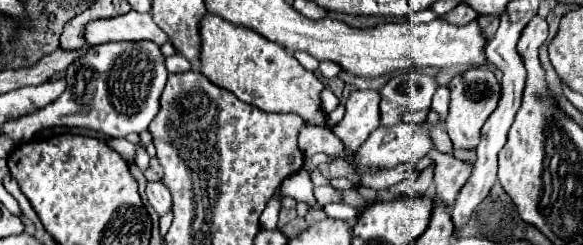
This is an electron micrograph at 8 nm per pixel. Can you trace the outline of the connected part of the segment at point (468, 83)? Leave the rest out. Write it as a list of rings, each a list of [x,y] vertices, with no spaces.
[[[476,67],[454,77],[448,87],[452,91],[452,99],[450,113],[446,119],[446,131],[454,143],[454,149],[476,149],[480,141],[480,129],[500,101],[498,79],[488,67]]]

